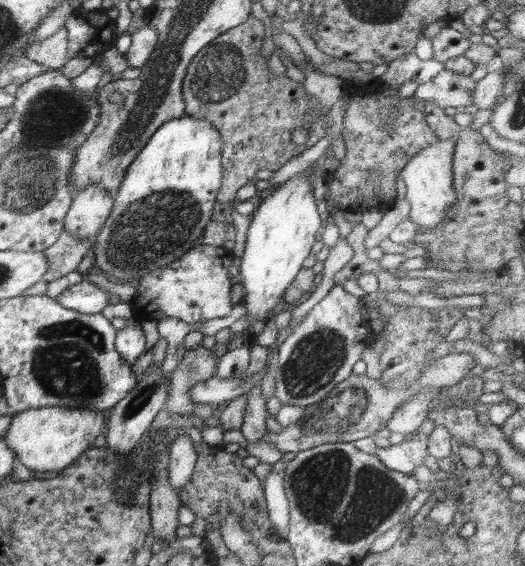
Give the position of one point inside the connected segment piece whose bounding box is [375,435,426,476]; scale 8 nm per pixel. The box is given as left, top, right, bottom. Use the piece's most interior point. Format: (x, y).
(403, 458)

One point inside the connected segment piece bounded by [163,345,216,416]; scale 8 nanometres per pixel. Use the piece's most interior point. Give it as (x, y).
(198, 364)

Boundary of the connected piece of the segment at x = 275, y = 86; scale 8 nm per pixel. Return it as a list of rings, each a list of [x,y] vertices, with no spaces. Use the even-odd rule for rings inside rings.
[[[252,14],[246,22],[235,26],[208,42],[188,64],[182,82],[182,96],[185,100],[186,115],[200,120],[208,120],[221,134],[224,144],[222,154],[223,178],[217,195],[218,203],[233,204],[237,201],[237,192],[243,186],[254,183],[256,172],[267,169],[278,171],[292,158],[299,156],[320,138],[325,136],[326,120],[322,117],[324,108],[316,105],[316,119],[308,121],[306,112],[310,110],[308,94],[302,83],[289,79],[287,75],[276,75],[268,69],[268,59],[262,57],[262,42],[266,38],[266,26],[262,20]],[[297,128],[307,130],[308,139],[303,144],[296,144],[292,140],[292,133]]]

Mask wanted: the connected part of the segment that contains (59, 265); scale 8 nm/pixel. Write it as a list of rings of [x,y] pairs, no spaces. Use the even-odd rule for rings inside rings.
[[[63,232],[58,241],[44,251],[44,255],[48,258],[48,270],[42,276],[42,280],[46,282],[56,280],[76,271],[82,258],[93,247],[93,242],[91,238],[81,240],[68,232]]]

